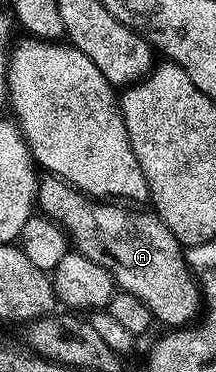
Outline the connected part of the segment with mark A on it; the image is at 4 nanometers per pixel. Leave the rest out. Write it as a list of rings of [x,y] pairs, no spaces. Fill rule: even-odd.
[[[45,176],[45,179],[42,177],[40,181],[36,183],[35,202],[39,207],[40,213],[44,214],[46,218],[50,218],[52,222],[57,223],[57,225],[61,227],[66,238],[71,243],[72,249],[76,251],[76,253],[87,256],[87,260],[91,260],[94,264],[99,264],[99,268],[103,268],[107,271],[113,278],[114,283],[116,283],[124,293],[130,294],[131,296],[139,296],[139,300],[143,300],[143,304],[147,304],[147,308],[152,312],[154,319],[156,319],[158,323],[162,322],[162,324],[165,325],[165,328],[180,328],[194,321],[199,310],[198,283],[195,281],[193,274],[189,270],[188,264],[185,263],[185,250],[181,243],[178,242],[176,236],[173,235],[171,228],[167,228],[167,224],[163,224],[163,220],[152,209],[146,208],[146,210],[141,210],[145,208],[133,208],[137,210],[128,210],[128,208],[125,207],[128,205],[118,204],[113,200],[95,199],[83,193],[81,190],[77,190],[71,183],[66,182],[65,179],[56,176]]]

